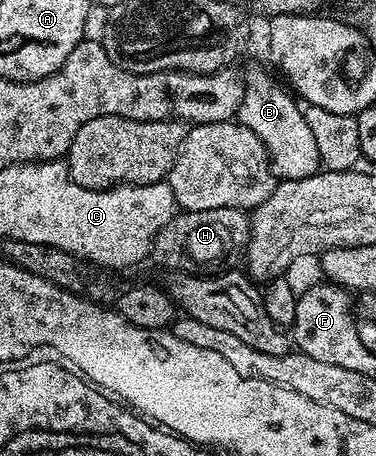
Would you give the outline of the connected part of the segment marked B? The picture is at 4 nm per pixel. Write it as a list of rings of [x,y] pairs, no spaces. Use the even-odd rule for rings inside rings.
[[[253,70],[247,74],[245,95],[235,118],[241,125],[251,128],[255,136],[259,136],[268,155],[269,165],[278,179],[306,178],[322,169],[319,148],[315,145],[315,136],[311,128],[307,128],[305,112],[298,99],[276,77],[274,78],[265,70]]]

